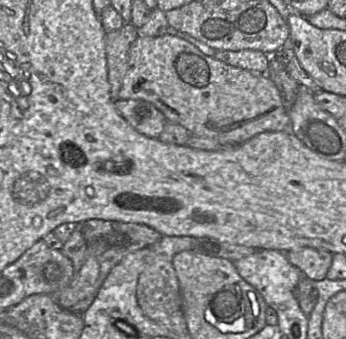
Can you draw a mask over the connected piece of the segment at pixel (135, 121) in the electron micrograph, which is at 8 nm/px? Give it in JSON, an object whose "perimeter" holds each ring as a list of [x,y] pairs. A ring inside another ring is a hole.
{"perimeter":[[[113,99],[118,113],[138,133],[157,139],[167,123],[164,115],[151,103],[140,99]]]}

